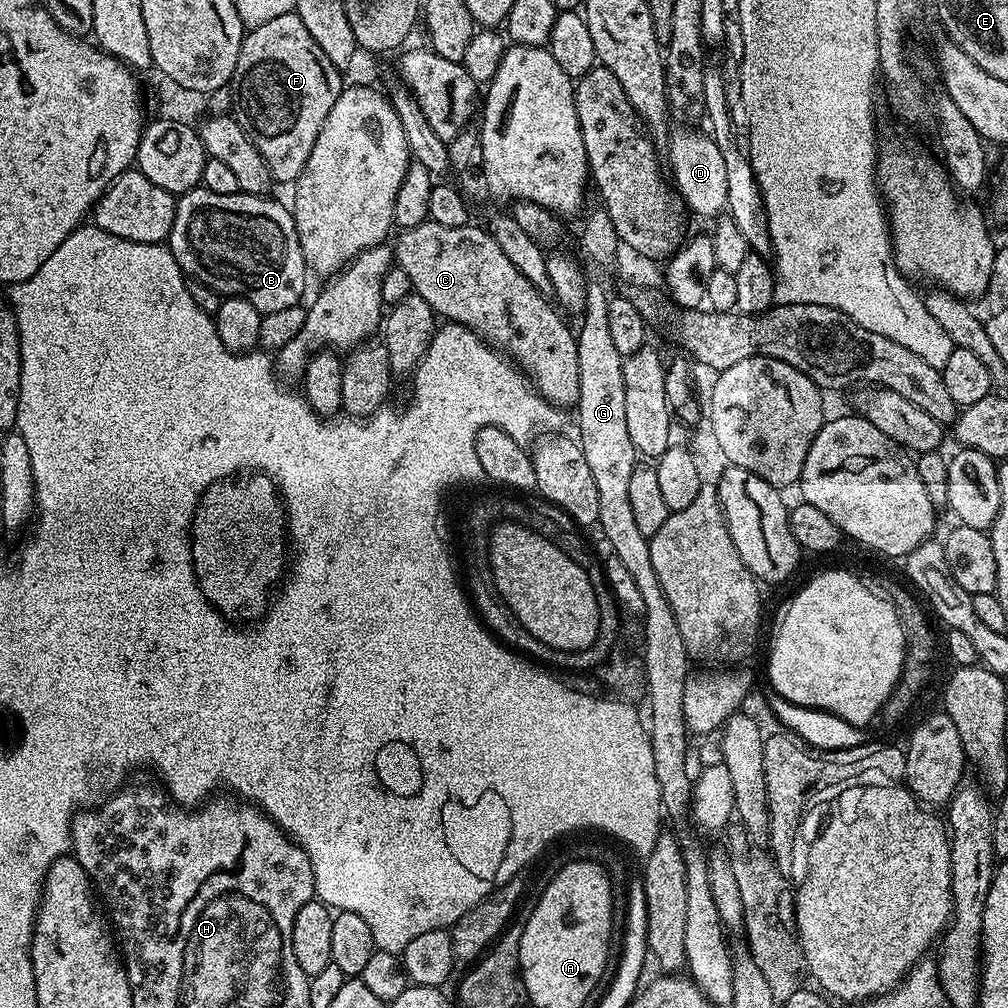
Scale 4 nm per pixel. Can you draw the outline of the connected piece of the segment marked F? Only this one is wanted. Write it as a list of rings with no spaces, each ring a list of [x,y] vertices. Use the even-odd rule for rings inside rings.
[[[295,10],[282,14],[279,18],[270,18],[270,22],[257,24],[245,35],[242,50],[238,54],[238,66],[232,75],[234,81],[234,115],[236,121],[242,126],[244,133],[250,138],[250,142],[254,142],[254,146],[258,146],[258,154],[262,154],[262,158],[266,158],[273,181],[280,183],[281,180],[282,183],[291,185],[299,180],[302,170],[306,166],[306,158],[310,158],[310,150],[314,150],[318,130],[322,130],[322,122],[326,122],[326,114],[330,114],[334,102],[338,102],[340,93],[346,87],[345,81],[340,81],[340,76],[342,76],[341,69],[336,68],[334,62],[330,62],[330,58],[326,58],[326,54],[322,54],[318,42],[314,42],[314,38],[310,38],[310,30],[306,30],[306,25]]]

